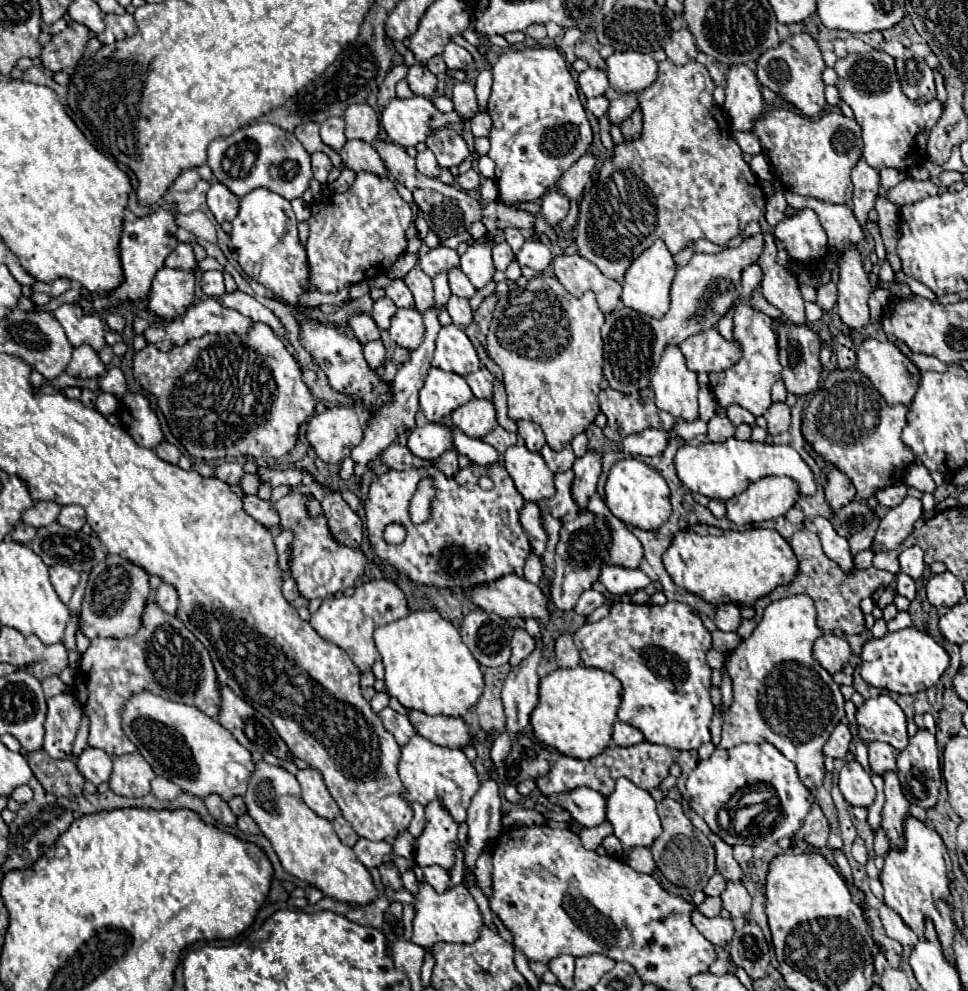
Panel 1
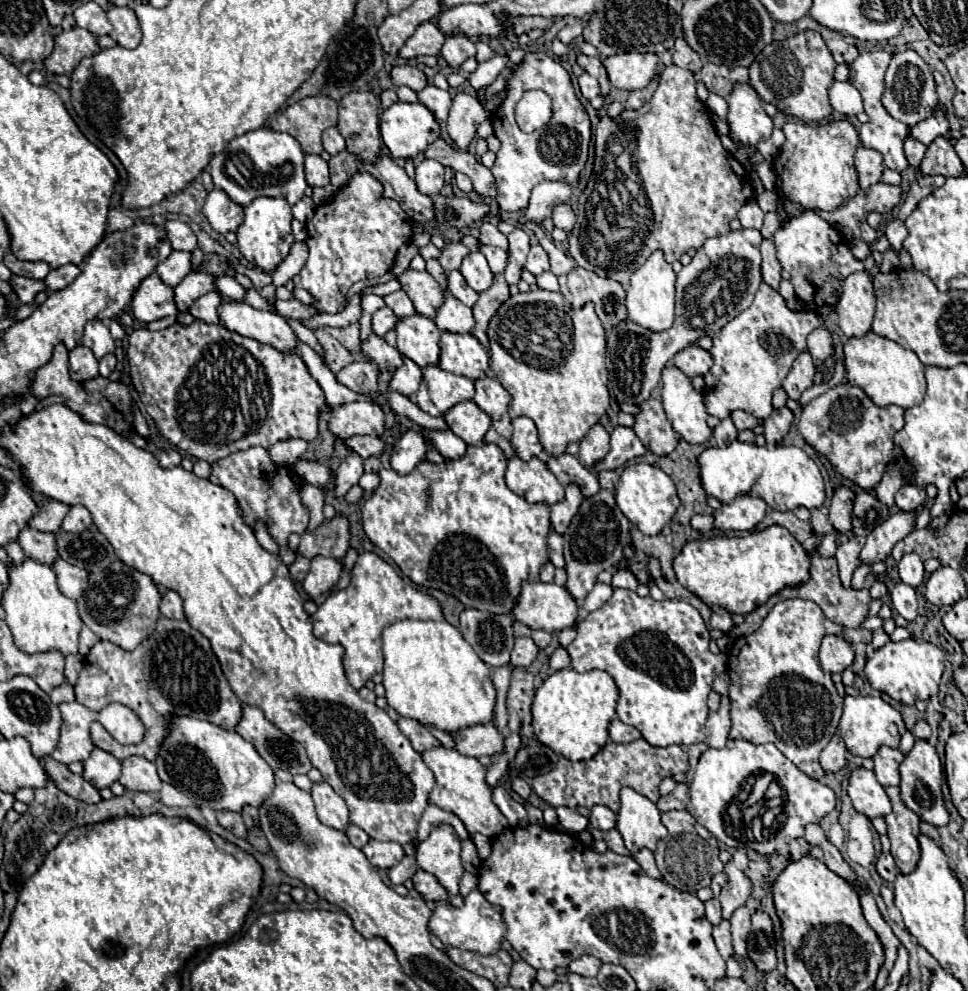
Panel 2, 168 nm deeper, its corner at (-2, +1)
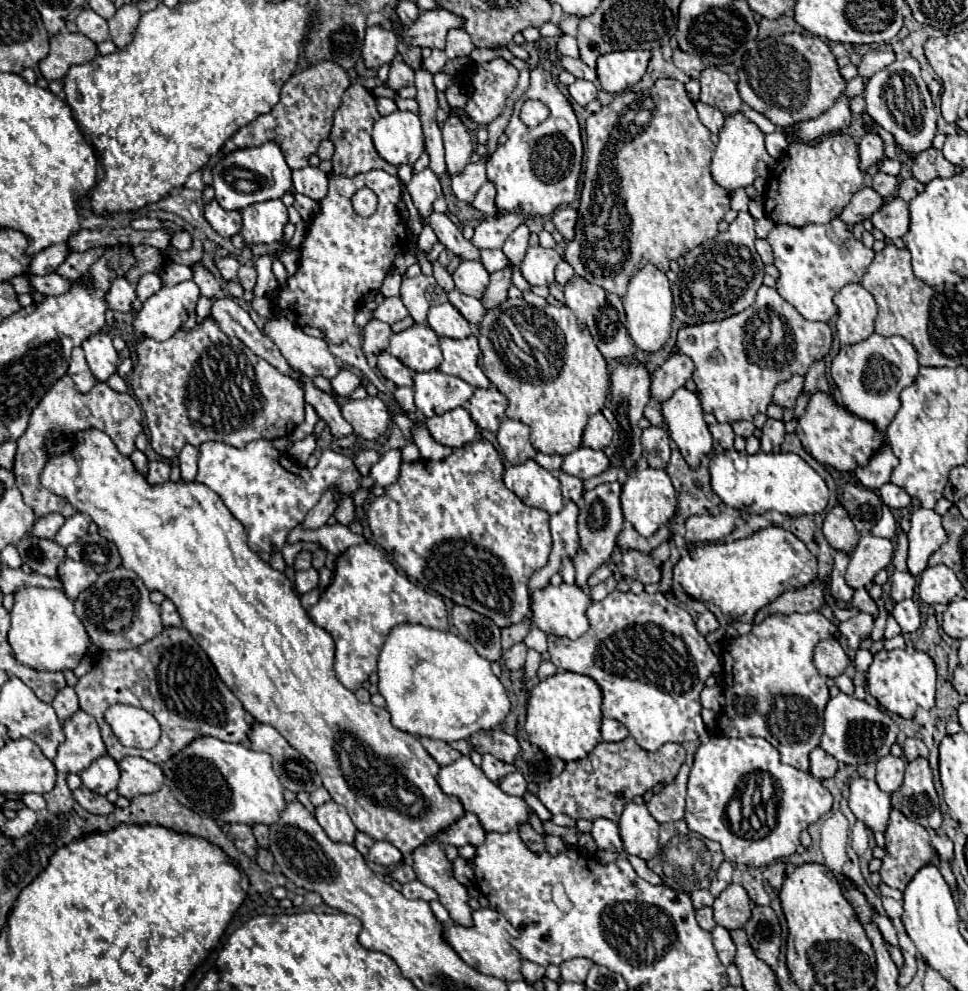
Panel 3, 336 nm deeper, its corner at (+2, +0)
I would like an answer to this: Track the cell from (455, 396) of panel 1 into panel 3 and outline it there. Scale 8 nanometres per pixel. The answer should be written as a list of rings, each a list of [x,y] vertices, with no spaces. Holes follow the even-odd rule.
[[[439,369],[413,375],[415,405],[427,419],[451,411],[455,407],[467,407],[475,387],[459,377],[441,373]]]

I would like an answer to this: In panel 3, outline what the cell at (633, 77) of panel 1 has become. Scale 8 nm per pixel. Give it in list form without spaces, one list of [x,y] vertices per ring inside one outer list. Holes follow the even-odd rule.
[[[613,51],[597,59],[597,75],[603,91],[617,95],[631,89],[647,71],[649,51]]]

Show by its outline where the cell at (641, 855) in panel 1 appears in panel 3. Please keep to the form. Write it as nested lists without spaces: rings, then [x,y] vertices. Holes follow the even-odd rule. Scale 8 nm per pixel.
[[[629,857],[629,863],[633,865],[635,873],[637,873],[641,879],[645,879],[645,881],[649,881],[649,883],[653,883],[653,885],[659,885],[659,883],[661,883],[661,877],[655,875],[641,857]]]

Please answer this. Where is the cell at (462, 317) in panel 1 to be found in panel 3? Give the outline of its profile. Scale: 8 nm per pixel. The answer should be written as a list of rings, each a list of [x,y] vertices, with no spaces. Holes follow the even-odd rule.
[[[449,301],[429,309],[427,323],[439,337],[465,339],[467,335],[471,335],[469,321],[465,321],[465,317],[461,317],[461,313],[457,313],[457,309],[453,309]]]

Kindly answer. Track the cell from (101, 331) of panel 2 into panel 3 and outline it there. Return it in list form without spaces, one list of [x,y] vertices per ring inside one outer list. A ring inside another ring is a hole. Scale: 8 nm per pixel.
[[[93,333],[83,341],[83,351],[87,357],[89,369],[97,381],[107,381],[115,373],[119,357],[109,335]]]

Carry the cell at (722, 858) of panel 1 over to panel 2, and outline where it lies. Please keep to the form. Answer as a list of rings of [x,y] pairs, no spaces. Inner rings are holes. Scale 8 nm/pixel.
[[[725,864],[725,872],[729,876],[729,882],[721,890],[719,902],[721,902],[721,908],[723,908],[723,918],[729,920],[731,914],[747,902],[747,898],[753,892],[753,886],[751,886],[751,880],[739,868],[735,868],[733,864]]]

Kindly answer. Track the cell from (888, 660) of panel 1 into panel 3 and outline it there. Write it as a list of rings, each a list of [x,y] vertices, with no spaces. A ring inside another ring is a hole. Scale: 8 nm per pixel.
[[[879,651],[873,657],[873,663],[867,671],[867,687],[869,693],[879,701],[879,705],[891,713],[901,715],[903,719],[911,719],[919,707],[931,709],[935,705],[937,672],[933,659],[923,651]]]

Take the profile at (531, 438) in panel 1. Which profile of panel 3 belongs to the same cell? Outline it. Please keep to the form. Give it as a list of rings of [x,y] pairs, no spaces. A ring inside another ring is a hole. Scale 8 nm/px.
[[[505,419],[499,427],[497,441],[499,441],[499,447],[505,455],[505,459],[513,465],[519,465],[527,459],[535,459],[535,455],[537,455],[535,447],[529,441],[529,427],[521,421]]]

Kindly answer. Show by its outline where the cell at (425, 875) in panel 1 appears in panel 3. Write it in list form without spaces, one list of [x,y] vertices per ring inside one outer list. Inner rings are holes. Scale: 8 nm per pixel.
[[[417,879],[405,883],[401,893],[403,893],[407,899],[423,899],[423,901],[437,901],[437,899],[439,899],[439,895],[437,895],[431,887],[423,885],[423,883],[417,881]]]

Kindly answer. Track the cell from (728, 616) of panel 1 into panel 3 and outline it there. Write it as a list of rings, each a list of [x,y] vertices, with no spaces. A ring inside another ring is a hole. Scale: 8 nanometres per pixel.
[[[705,611],[705,613],[699,615],[699,619],[697,619],[697,629],[699,629],[701,635],[707,635],[707,633],[715,631],[717,627],[719,627],[719,621],[717,621],[717,617],[715,617],[711,611]]]

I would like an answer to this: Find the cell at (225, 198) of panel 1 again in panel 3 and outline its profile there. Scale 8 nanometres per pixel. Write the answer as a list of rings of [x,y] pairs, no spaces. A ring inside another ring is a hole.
[[[215,199],[205,203],[205,219],[221,237],[233,237],[241,229],[241,213],[223,209]]]

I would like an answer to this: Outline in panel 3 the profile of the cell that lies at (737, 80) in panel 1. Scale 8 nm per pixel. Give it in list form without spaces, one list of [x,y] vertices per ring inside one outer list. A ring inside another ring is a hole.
[[[737,111],[737,113],[729,115],[725,119],[723,129],[719,131],[719,143],[717,143],[717,151],[713,155],[713,165],[711,165],[713,179],[721,187],[725,187],[729,191],[735,191],[737,187],[751,185],[757,177],[767,177],[769,170],[777,165],[779,159],[769,157],[763,139],[765,139],[763,131],[755,123],[751,123],[743,115],[743,111]]]

